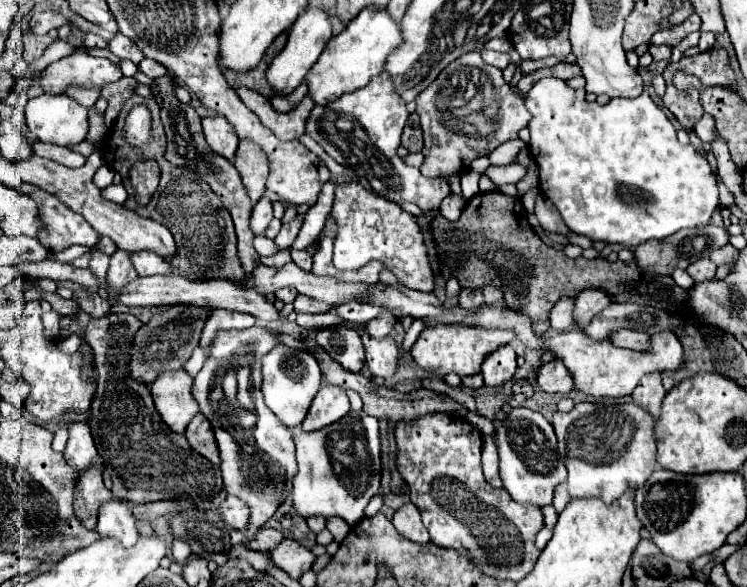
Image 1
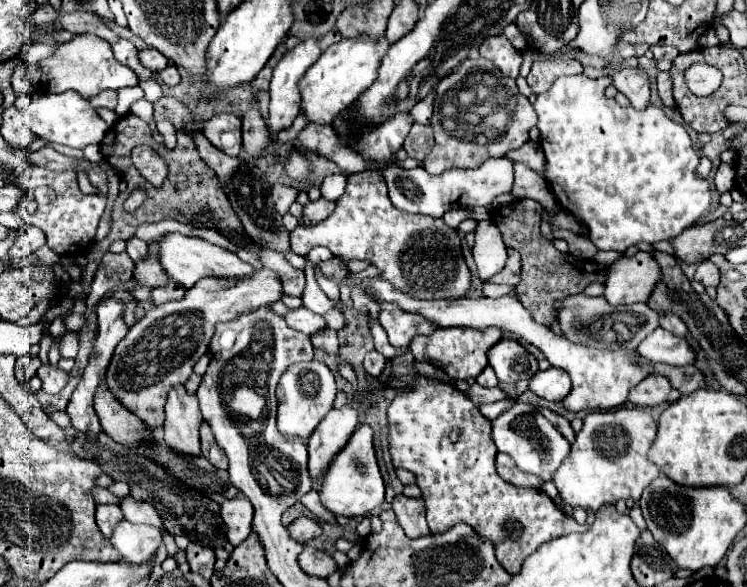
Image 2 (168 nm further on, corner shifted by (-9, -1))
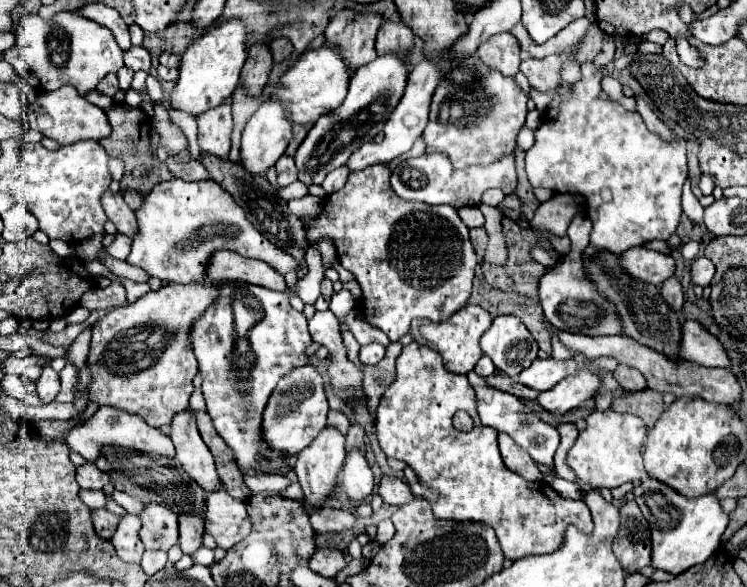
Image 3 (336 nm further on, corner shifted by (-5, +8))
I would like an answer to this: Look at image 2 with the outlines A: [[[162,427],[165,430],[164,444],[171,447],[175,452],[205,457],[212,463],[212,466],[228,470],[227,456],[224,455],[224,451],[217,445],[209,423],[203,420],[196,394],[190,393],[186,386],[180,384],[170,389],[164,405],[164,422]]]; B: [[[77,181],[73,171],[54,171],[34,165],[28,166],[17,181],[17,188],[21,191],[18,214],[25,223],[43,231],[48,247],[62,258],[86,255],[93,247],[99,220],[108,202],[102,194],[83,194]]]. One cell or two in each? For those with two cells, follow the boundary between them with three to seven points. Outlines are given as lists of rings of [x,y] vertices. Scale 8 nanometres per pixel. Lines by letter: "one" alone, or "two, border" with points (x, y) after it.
A: two, border (204, 420), (199, 425), (199, 449), (202, 455)
B: one

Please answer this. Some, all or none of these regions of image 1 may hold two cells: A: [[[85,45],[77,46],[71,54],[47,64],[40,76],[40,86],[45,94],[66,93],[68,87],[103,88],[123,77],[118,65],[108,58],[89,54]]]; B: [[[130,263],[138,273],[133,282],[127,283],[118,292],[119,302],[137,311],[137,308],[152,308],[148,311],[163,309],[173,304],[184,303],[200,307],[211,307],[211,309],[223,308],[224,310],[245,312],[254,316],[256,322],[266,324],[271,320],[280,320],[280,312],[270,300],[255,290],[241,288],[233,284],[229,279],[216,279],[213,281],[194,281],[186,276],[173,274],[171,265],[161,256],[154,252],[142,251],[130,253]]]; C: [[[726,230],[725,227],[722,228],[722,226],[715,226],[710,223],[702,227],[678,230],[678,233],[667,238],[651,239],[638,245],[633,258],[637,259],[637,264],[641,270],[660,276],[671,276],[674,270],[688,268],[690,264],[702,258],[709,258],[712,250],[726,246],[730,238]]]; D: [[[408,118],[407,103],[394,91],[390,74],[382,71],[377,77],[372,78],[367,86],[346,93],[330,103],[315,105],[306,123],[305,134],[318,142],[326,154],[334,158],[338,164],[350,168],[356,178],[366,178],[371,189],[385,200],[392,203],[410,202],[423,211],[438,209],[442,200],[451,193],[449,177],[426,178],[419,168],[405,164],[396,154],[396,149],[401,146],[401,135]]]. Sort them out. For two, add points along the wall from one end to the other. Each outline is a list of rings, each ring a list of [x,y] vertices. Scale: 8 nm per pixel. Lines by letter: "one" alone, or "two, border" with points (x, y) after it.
A: one
B: two, border (173, 274), (154, 274), (138, 277)
C: one
D: one

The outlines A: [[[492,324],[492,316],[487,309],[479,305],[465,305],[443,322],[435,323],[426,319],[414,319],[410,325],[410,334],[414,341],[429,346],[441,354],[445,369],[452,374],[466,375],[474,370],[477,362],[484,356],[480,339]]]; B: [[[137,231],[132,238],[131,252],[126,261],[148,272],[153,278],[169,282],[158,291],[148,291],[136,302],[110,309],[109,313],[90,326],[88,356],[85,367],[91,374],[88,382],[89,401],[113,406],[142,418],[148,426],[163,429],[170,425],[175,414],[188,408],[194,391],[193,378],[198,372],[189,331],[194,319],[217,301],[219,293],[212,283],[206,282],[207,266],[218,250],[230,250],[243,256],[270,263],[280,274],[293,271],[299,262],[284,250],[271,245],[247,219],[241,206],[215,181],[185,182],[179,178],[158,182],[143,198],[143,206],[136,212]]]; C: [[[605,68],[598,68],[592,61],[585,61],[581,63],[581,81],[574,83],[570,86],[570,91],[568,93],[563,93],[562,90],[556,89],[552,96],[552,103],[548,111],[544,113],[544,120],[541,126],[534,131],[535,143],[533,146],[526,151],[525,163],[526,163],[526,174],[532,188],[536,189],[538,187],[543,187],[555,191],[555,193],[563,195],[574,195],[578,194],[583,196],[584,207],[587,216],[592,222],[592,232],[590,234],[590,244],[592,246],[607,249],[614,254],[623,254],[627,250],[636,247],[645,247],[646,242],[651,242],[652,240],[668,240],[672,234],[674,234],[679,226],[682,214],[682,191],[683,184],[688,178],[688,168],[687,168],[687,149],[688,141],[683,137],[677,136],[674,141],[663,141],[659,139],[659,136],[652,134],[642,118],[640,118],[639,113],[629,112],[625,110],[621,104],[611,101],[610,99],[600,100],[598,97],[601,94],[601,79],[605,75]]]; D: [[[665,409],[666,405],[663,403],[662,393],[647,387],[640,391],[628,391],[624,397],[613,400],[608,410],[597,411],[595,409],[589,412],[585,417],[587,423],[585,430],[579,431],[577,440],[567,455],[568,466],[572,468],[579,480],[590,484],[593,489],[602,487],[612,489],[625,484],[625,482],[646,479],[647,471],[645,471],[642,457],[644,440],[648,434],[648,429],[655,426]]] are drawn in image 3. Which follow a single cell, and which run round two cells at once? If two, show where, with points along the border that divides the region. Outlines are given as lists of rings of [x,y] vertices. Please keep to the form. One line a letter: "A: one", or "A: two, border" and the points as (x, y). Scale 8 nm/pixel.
A: one
B: two, border (205, 282), (187, 283), (169, 283)
C: one
D: two, border (610, 406), (612, 409), (620, 412), (634, 413), (648, 428)

